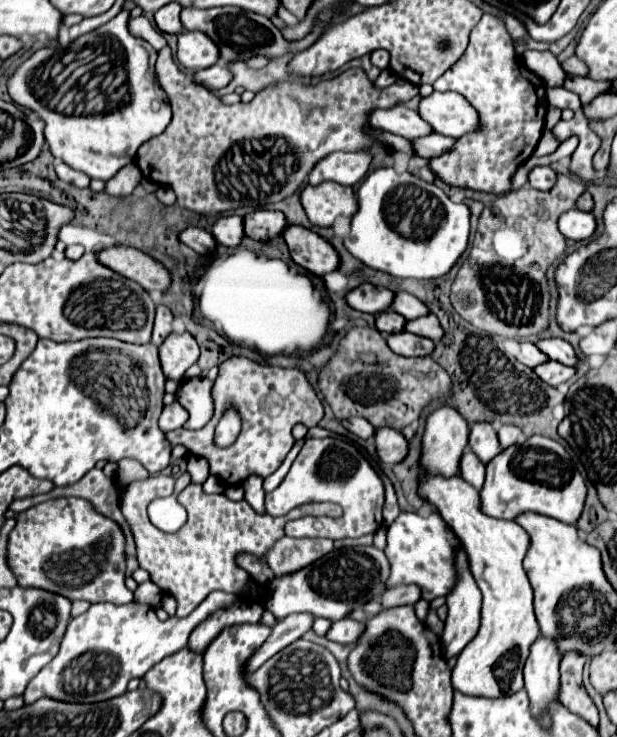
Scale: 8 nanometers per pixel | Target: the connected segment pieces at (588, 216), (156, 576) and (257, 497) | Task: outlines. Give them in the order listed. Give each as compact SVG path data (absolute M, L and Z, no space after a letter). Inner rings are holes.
M577 208L565 212L557 220L559 232L569 240L585 240L595 232L595 218L591 212L581 212Z
M157 474L149 476L147 480L137 480L125 486L121 492L121 512L131 528L135 546L137 546L137 560L143 570L149 572L151 582L161 588L163 594L171 594L177 600L177 616L183 618L191 614L211 592L223 590L231 594L247 592L255 602L261 602L265 596L265 588L241 570L235 564L235 556L239 552L251 552L259 558L271 550L271 546L283 536L283 526L289 520L309 516L315 512L341 512L337 504L303 504L291 510L289 514L275 518L267 514L257 514L245 500L231 502L223 494L205 494L201 486L189 484L181 494L177 494L177 502L187 510L187 522L181 530L167 534L155 528L147 518L147 504L161 496L173 494L175 478Z
M253 476L247 482L243 482L243 490L245 490L245 500L257 510L257 512L265 512L263 506L263 498L265 498L265 490L263 490L263 480Z

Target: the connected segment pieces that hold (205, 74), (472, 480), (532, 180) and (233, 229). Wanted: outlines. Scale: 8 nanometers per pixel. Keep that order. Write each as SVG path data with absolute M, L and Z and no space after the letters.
M215 64L211 68L195 72L195 82L203 84L209 90L225 88L225 86L229 86L231 80L233 80L233 72L227 68L227 64Z
M467 446L463 456L461 456L461 468L459 474L477 490L481 490L481 484L485 480L485 464L481 464L481 460L477 460L477 456L473 454L473 450Z
M535 166L529 172L529 184L537 190L549 190L555 184L555 172L549 166Z
M227 216L219 218L211 228L213 238L223 246L239 246L243 238L243 218L241 216Z

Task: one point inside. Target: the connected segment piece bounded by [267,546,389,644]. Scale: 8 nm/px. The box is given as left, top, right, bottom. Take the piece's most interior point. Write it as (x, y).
(331, 587)

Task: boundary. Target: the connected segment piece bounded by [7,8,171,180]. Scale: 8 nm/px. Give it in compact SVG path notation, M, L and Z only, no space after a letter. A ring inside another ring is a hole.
M125 8L101 28L89 32L89 44L85 34L73 40L67 48L59 44L53 48L39 48L7 80L7 92L11 100L23 108L29 108L31 112L37 112L45 122L45 140L51 154L61 158L71 168L85 172L93 180L111 180L125 164L133 162L137 148L153 136L165 132L171 120L169 98L165 96L165 90L159 88L155 76L155 52L151 48L147 50L145 42L129 34L127 20L129 10Z

